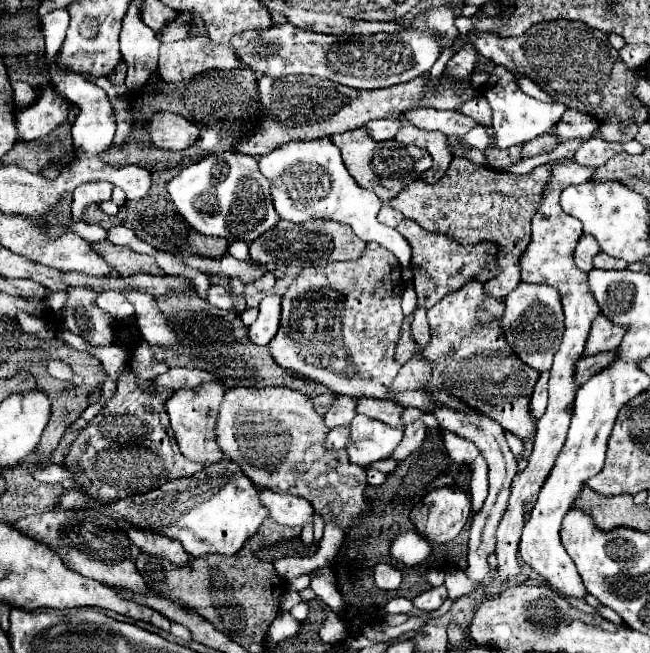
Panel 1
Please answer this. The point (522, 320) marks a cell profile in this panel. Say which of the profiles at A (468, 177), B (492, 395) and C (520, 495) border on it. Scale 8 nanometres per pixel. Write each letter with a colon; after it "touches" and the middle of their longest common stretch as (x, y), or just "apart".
A: touches (512, 290)
B: touches (509, 344)
C: touches (562, 311)

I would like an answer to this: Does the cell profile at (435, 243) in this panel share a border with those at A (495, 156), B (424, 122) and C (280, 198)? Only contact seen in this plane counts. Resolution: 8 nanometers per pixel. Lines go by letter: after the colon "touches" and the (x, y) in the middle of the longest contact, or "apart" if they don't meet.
A: apart
B: apart
C: touches (407, 242)

